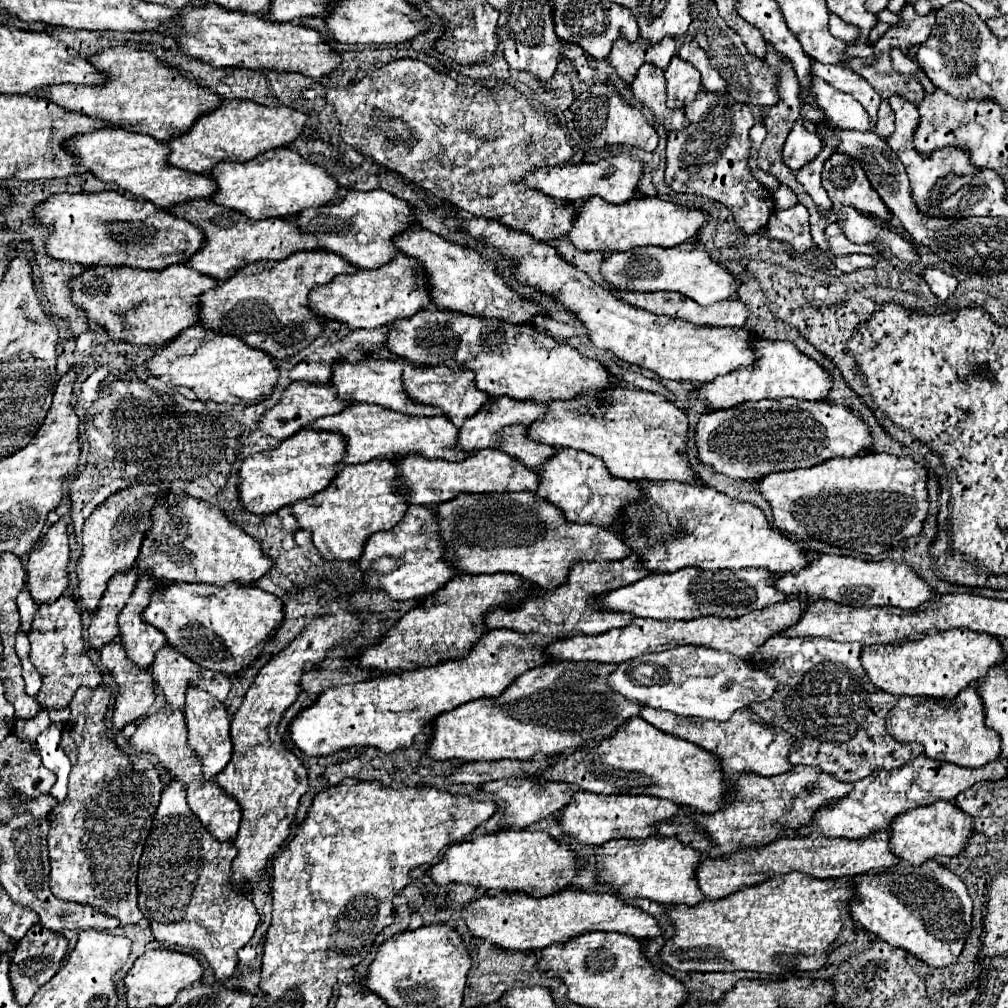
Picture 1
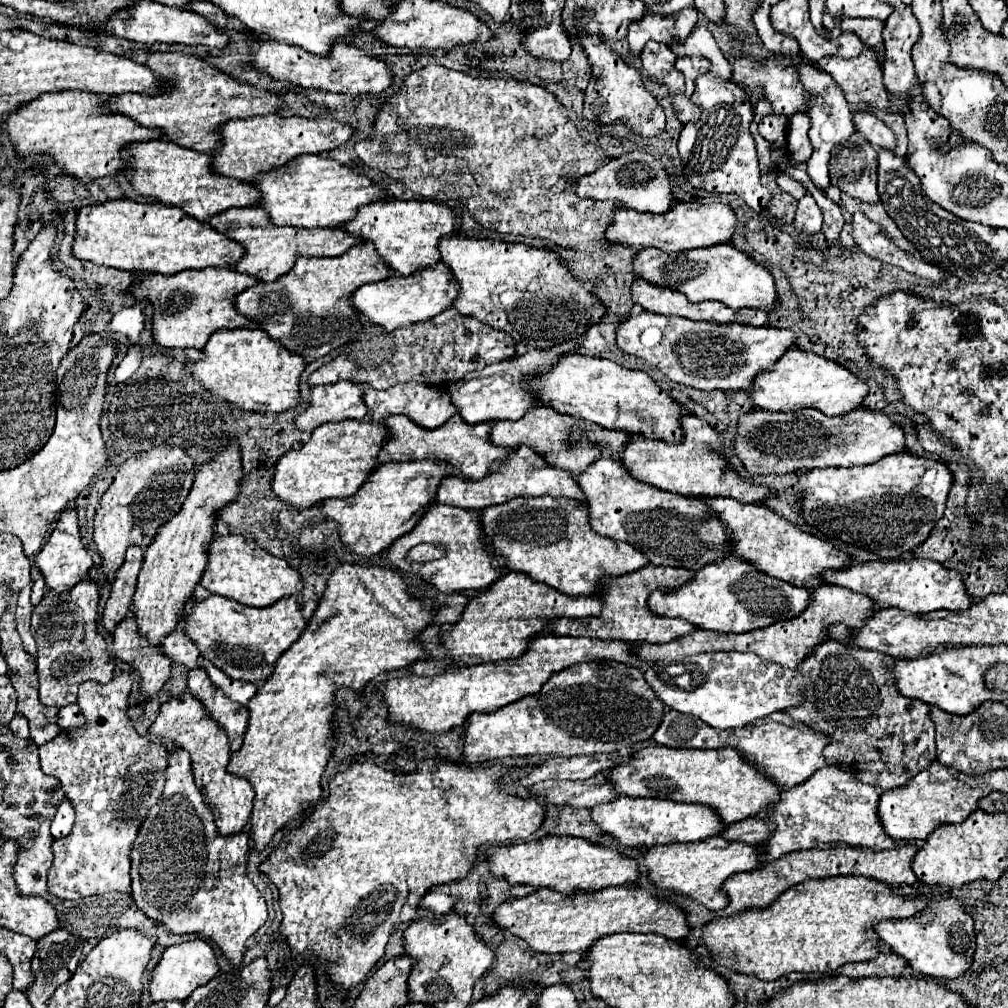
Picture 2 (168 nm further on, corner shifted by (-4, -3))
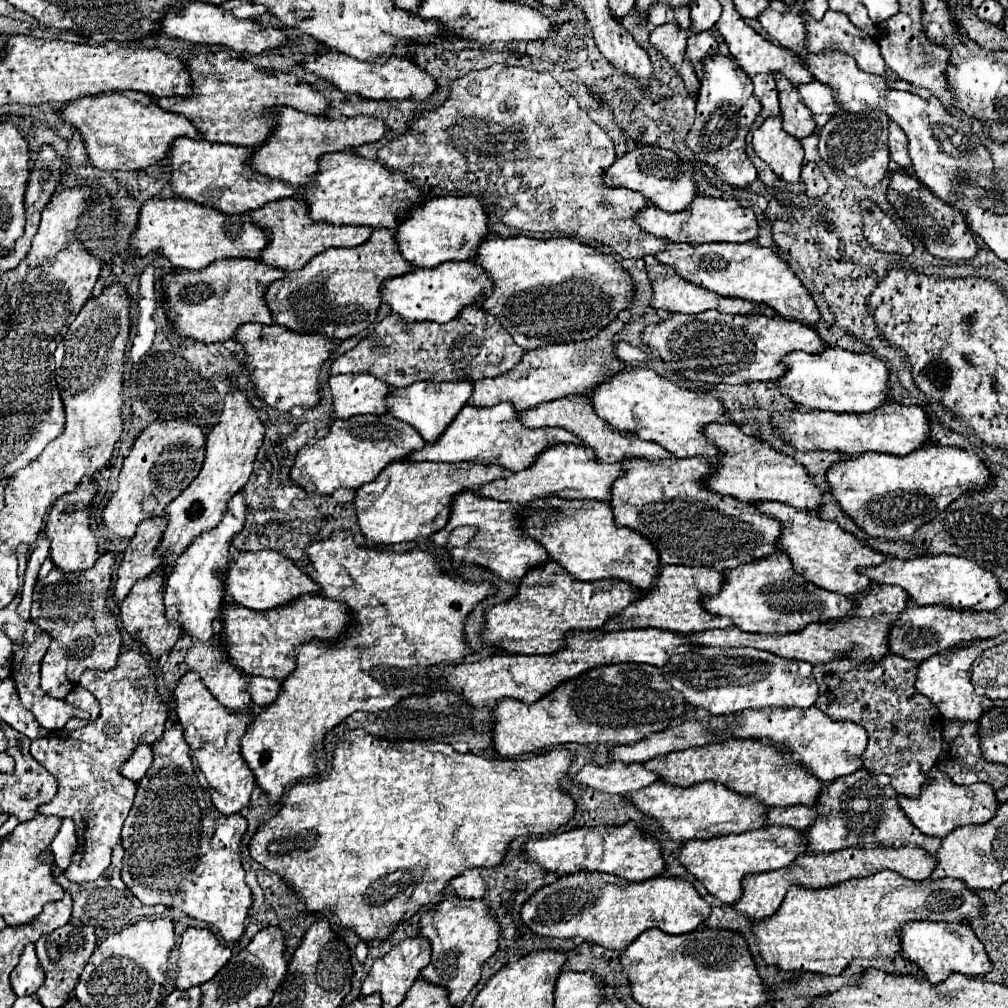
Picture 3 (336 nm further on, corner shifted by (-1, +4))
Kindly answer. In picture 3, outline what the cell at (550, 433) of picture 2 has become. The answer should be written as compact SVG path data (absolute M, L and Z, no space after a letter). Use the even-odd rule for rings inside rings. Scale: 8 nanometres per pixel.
M570 394L570 396L562 396L558 400L550 400L544 402L532 410L526 410L520 414L520 420L530 426L530 428L540 428L540 426L560 426L566 428L570 432L574 432L584 446L590 446L596 450L598 458L606 464L614 464L614 462L624 462L628 458L646 458L646 460L664 460L664 458L672 458L670 452L666 452L662 446L658 446L656 442L646 442L640 440L638 436L634 436L632 432L620 432L614 430L606 420L602 420L594 408L592 408L592 400L588 400L582 394Z

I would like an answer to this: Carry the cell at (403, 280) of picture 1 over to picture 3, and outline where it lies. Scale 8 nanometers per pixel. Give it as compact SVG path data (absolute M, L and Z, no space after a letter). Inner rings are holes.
M444 262L436 268L412 268L404 276L386 280L382 286L382 300L404 320L434 320L444 324L454 320L466 306L480 306L482 300L490 296L492 288L492 280L482 266L474 262Z

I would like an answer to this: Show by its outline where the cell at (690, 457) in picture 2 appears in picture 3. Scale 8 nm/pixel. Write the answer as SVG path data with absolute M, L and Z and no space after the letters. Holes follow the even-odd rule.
M710 424L706 436L720 448L722 456L716 458L716 472L708 476L706 486L722 496L730 494L742 502L784 502L798 510L818 510L822 506L822 490L812 482L808 470L784 452L774 450L770 444L742 432L736 424Z

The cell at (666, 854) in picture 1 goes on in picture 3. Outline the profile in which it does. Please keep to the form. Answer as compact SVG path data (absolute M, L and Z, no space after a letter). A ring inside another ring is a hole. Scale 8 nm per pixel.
M764 826L760 830L728 834L716 840L690 840L676 850L680 862L692 872L706 890L726 904L734 904L742 896L742 878L746 874L762 874L790 866L792 860L806 854L806 836L790 826Z

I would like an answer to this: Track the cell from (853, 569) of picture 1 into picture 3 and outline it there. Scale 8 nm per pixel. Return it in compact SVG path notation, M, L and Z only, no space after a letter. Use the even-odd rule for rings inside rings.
M920 556L912 560L888 558L880 566L862 568L862 574L866 574L876 584L902 586L918 606L942 604L956 610L980 612L980 610L996 610L1006 602L1006 592L998 584L998 578L968 558L956 558L956 556Z

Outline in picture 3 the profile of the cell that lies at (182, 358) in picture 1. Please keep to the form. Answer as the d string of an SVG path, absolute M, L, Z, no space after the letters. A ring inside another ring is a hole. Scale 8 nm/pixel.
M244 324L242 328L238 328L238 334L234 338L244 346L244 352L248 354L246 364L250 364L252 382L256 384L258 396L268 406L278 408L280 412L290 412L294 406L314 408L320 402L320 368L326 358L336 352L336 340L320 334L298 334L286 330L280 324Z

